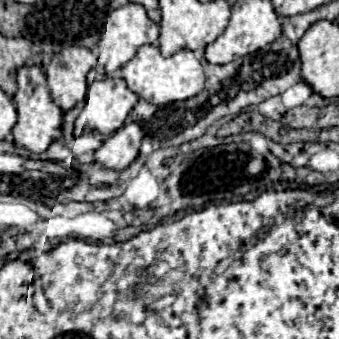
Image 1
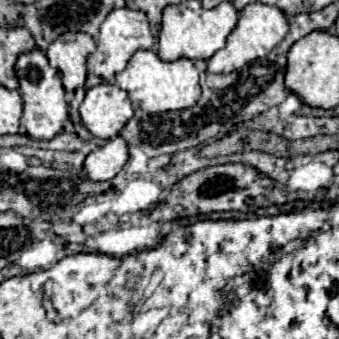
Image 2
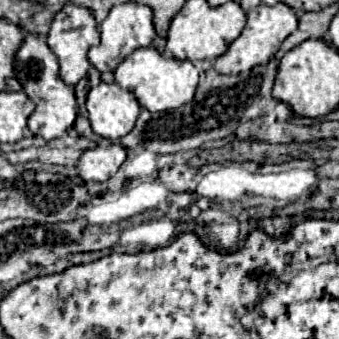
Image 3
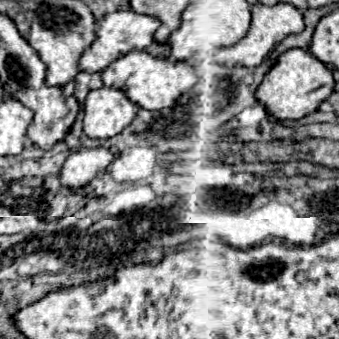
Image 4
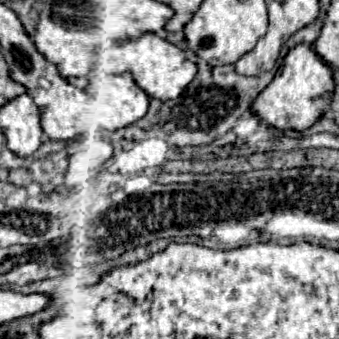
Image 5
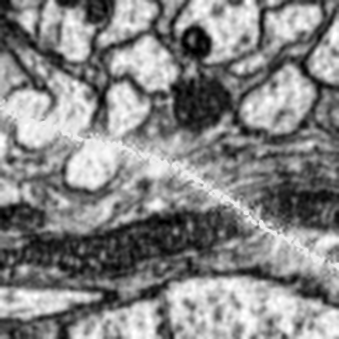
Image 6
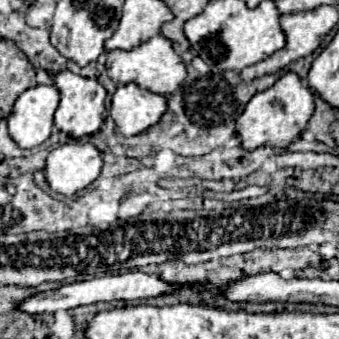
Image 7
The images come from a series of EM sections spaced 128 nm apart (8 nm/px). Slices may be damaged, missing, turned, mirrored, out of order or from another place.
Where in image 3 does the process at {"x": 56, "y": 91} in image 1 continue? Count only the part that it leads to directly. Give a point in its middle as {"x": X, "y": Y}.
{"x": 74, "y": 30}

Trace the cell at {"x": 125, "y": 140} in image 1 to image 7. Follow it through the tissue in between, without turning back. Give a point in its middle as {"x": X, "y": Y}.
{"x": 73, "y": 167}

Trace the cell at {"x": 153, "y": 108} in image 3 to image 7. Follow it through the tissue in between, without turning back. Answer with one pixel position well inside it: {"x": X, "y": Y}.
{"x": 153, "y": 66}

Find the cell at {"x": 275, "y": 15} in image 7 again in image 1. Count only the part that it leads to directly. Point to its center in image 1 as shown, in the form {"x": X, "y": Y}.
{"x": 186, "y": 24}

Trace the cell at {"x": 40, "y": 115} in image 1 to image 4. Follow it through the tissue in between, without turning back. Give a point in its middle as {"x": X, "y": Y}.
{"x": 22, "y": 72}

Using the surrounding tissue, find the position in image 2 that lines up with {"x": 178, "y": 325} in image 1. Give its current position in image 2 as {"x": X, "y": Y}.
{"x": 175, "y": 333}

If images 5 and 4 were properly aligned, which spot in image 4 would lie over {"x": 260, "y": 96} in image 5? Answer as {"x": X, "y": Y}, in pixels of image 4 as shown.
{"x": 252, "y": 91}

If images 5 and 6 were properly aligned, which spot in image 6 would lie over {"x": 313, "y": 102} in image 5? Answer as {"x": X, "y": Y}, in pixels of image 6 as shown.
{"x": 307, "y": 104}

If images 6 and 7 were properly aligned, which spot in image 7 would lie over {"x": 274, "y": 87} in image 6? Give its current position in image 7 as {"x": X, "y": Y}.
{"x": 282, "y": 92}

